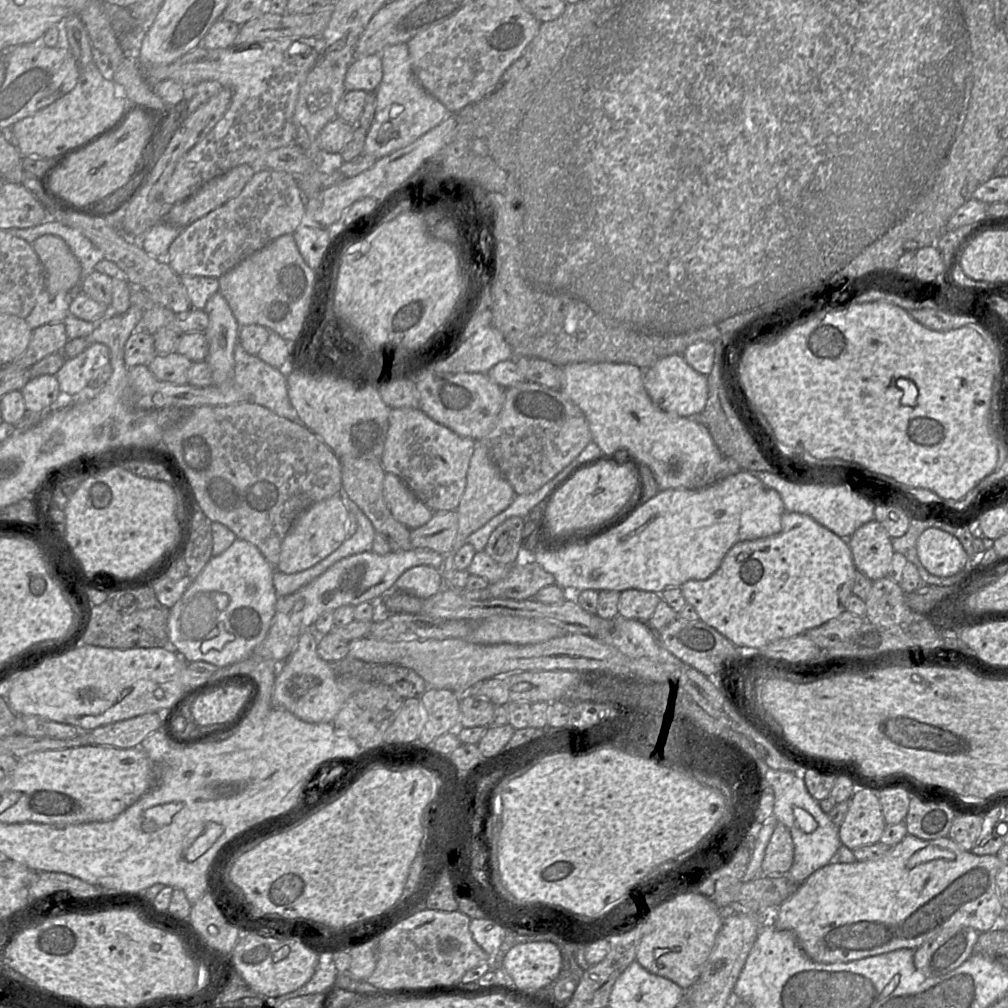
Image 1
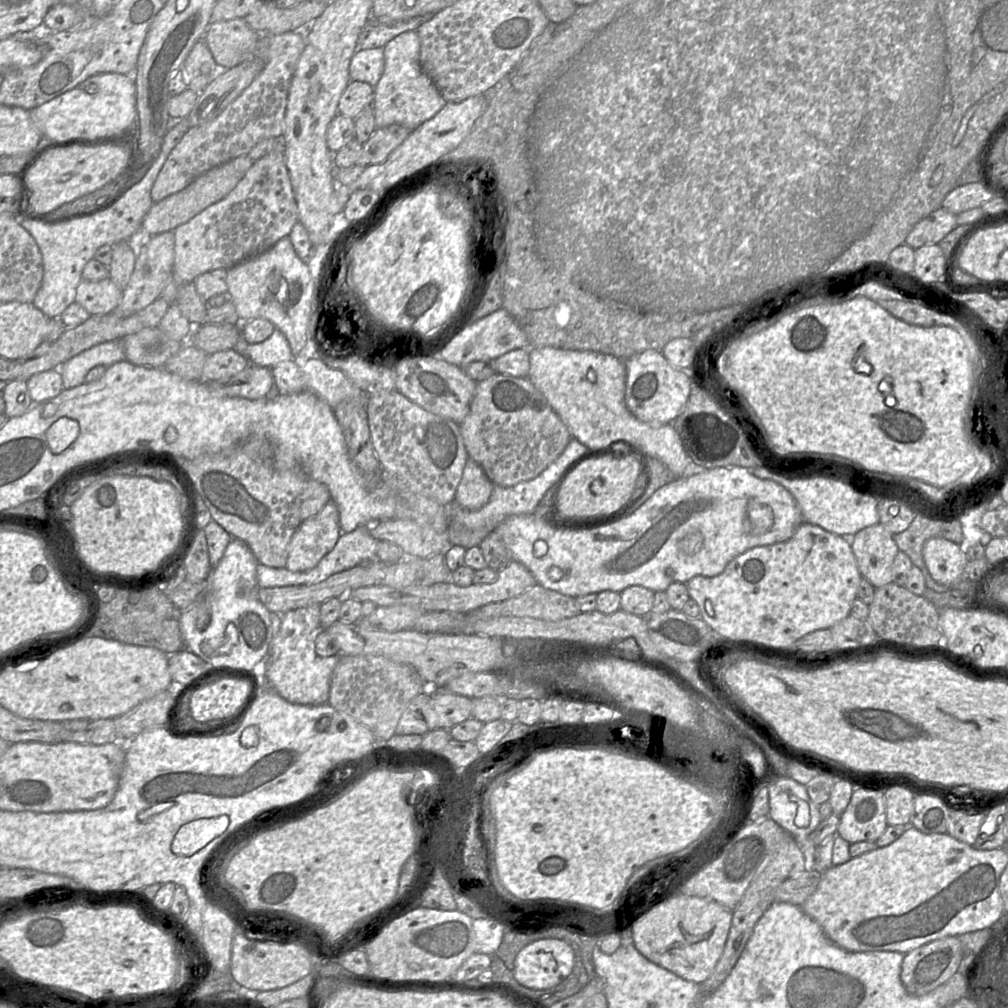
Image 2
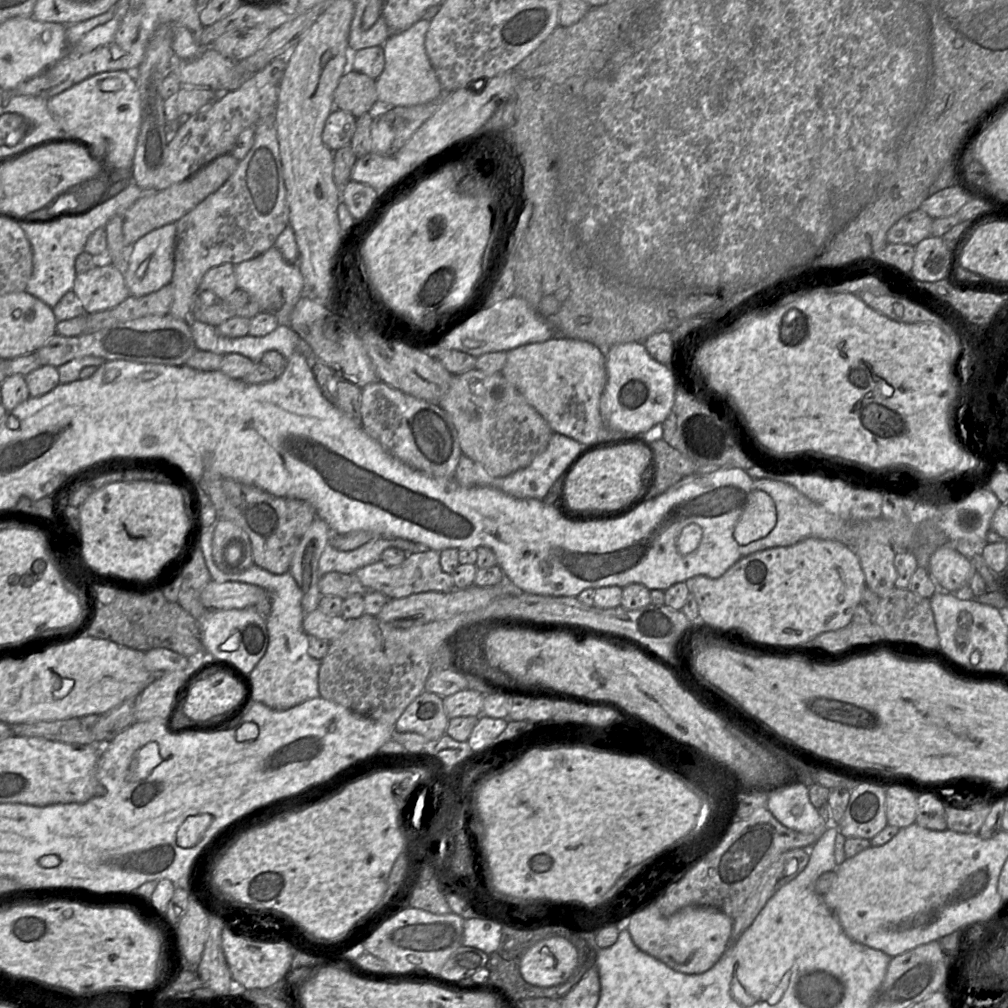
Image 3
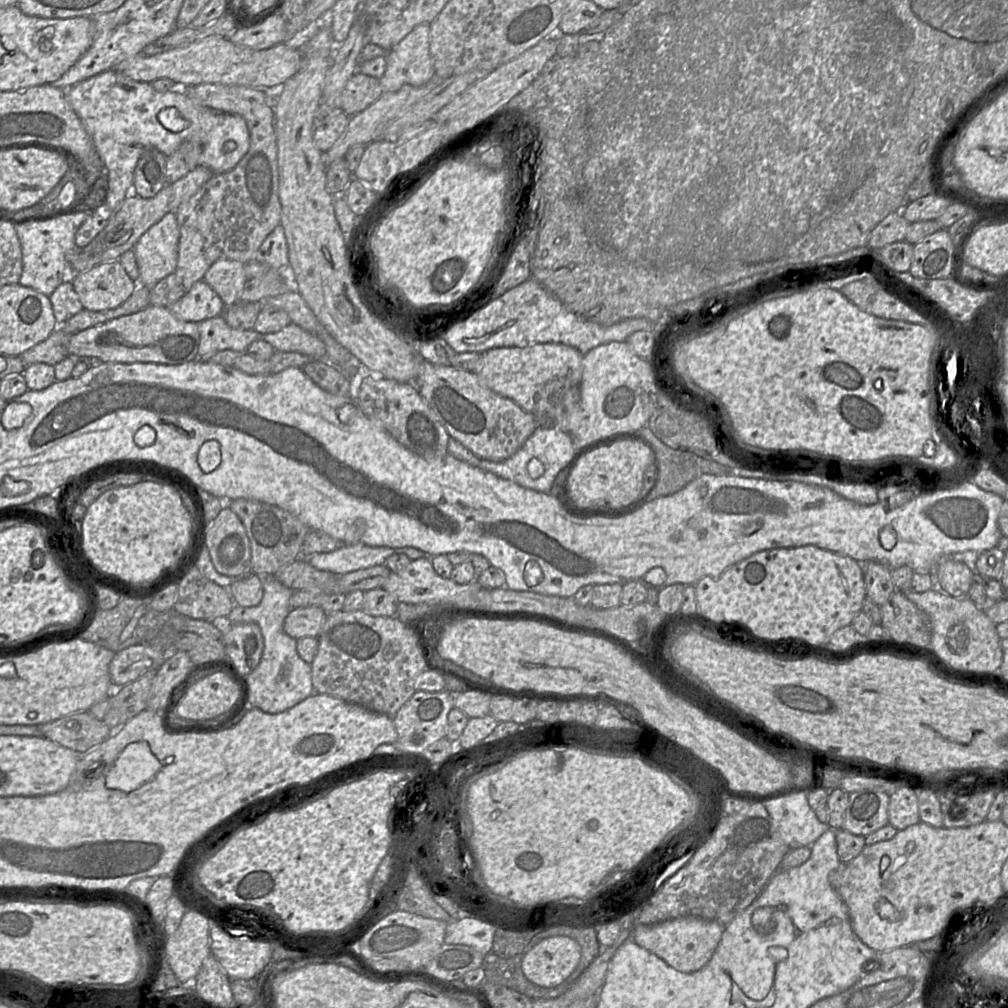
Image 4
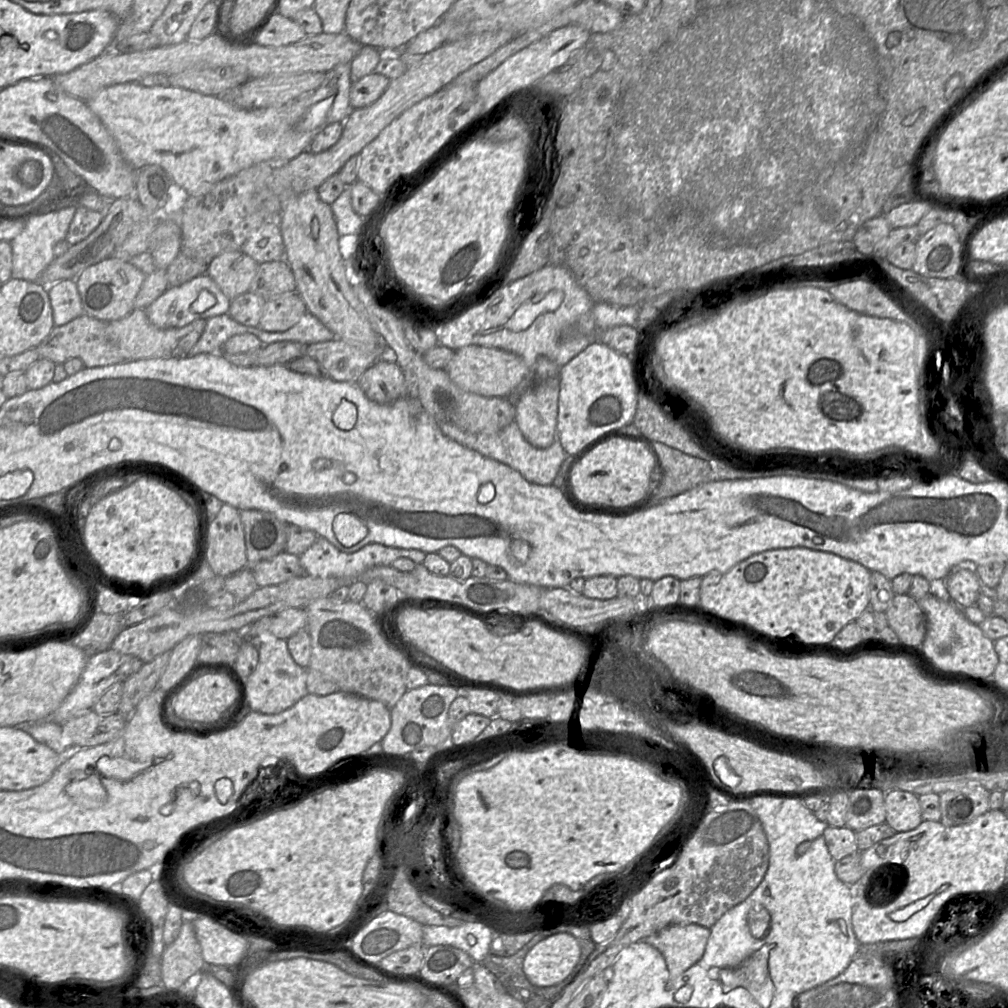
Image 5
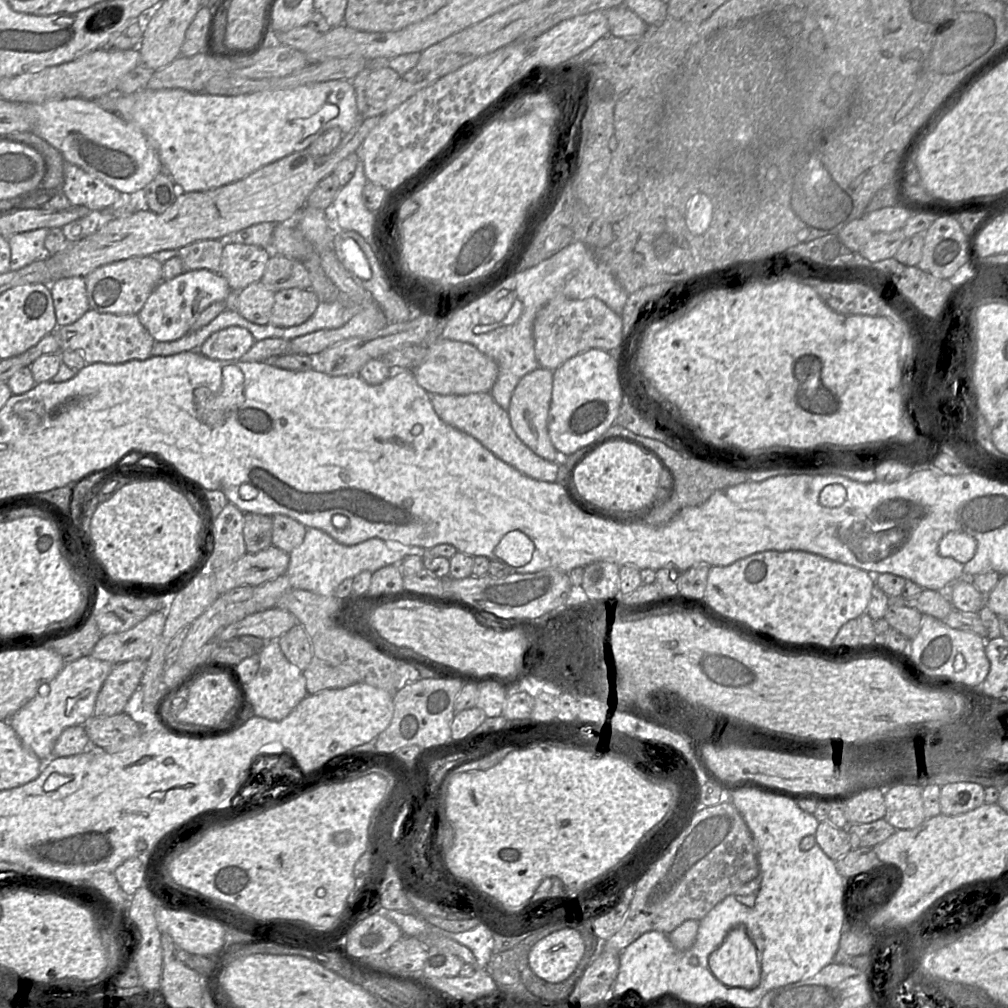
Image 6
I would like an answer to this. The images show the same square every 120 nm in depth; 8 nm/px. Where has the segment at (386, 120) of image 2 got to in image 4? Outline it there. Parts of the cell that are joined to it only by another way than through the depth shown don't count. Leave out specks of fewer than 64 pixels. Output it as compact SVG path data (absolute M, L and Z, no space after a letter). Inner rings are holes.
M430 23L417 25L387 52L387 66L380 83L384 92L395 92L405 84L422 86L435 75L430 52Z

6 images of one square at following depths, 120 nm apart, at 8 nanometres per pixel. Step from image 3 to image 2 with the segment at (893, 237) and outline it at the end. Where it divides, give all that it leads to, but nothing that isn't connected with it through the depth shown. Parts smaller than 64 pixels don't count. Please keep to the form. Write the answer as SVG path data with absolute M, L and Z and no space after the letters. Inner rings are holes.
M945 208L933 211L920 220L909 232L905 244L913 249L938 244L957 226L957 215Z

